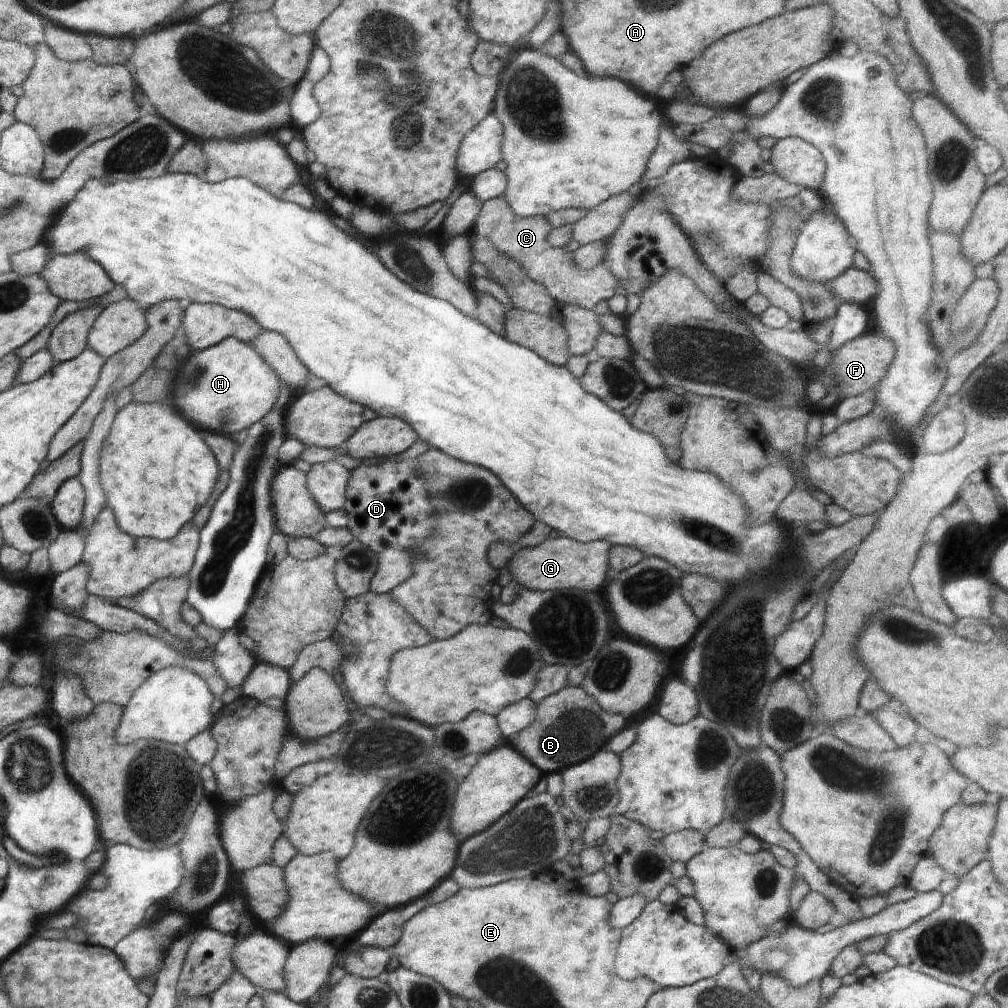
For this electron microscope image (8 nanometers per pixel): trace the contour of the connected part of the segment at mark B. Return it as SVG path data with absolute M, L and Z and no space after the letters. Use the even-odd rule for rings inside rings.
M566 685L536 705L536 720L519 732L514 748L544 773L560 773L590 758L626 726L624 715L606 712L582 686Z

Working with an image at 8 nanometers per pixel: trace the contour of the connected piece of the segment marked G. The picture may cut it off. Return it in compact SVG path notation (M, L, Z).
M568 537L548 538L541 545L514 551L506 570L513 574L517 587L525 586L537 591L558 591L559 589L580 589L601 594L608 581L608 541L581 543Z

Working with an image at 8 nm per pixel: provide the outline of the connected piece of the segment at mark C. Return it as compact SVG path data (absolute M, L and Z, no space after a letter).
M504 194L487 200L481 205L475 222L475 234L490 239L499 253L514 259L525 273L535 282L544 285L559 305L576 305L588 310L594 310L600 301L608 301L621 289L608 264L602 262L594 268L581 269L577 266L572 251L566 247L555 247L547 239L553 226L546 217L536 215L531 217L518 216L503 199Z

